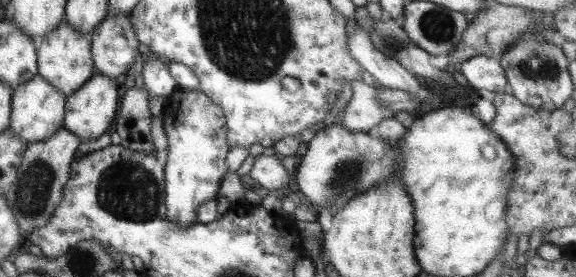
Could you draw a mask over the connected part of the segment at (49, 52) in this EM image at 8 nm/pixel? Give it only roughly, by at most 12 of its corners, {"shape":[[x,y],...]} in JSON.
{"shape":[[66,21],[36,40],[37,74],[66,97],[92,75],[90,38]]}

